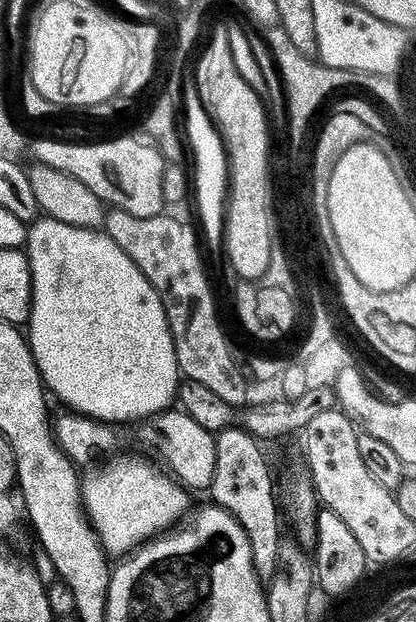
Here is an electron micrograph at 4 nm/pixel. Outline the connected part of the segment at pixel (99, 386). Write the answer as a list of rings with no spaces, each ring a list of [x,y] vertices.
[[[48,216],[38,217],[28,227],[23,249],[29,258],[29,267],[31,268],[31,312],[27,323],[27,337],[46,391],[52,397],[54,394],[65,405],[62,407],[68,408],[72,413],[86,414],[88,418],[95,418],[99,422],[110,424],[118,424],[117,422],[137,424],[142,420],[152,418],[155,414],[160,414],[162,410],[170,409],[177,398],[179,383],[173,334],[169,331],[169,321],[165,315],[161,298],[147,280],[147,276],[143,276],[143,272],[139,272],[139,268],[131,260],[131,256],[127,256],[127,252],[123,252],[123,248],[119,248],[119,244],[115,244],[115,240],[111,240],[108,234],[100,229],[63,224],[63,220],[55,220]]]

